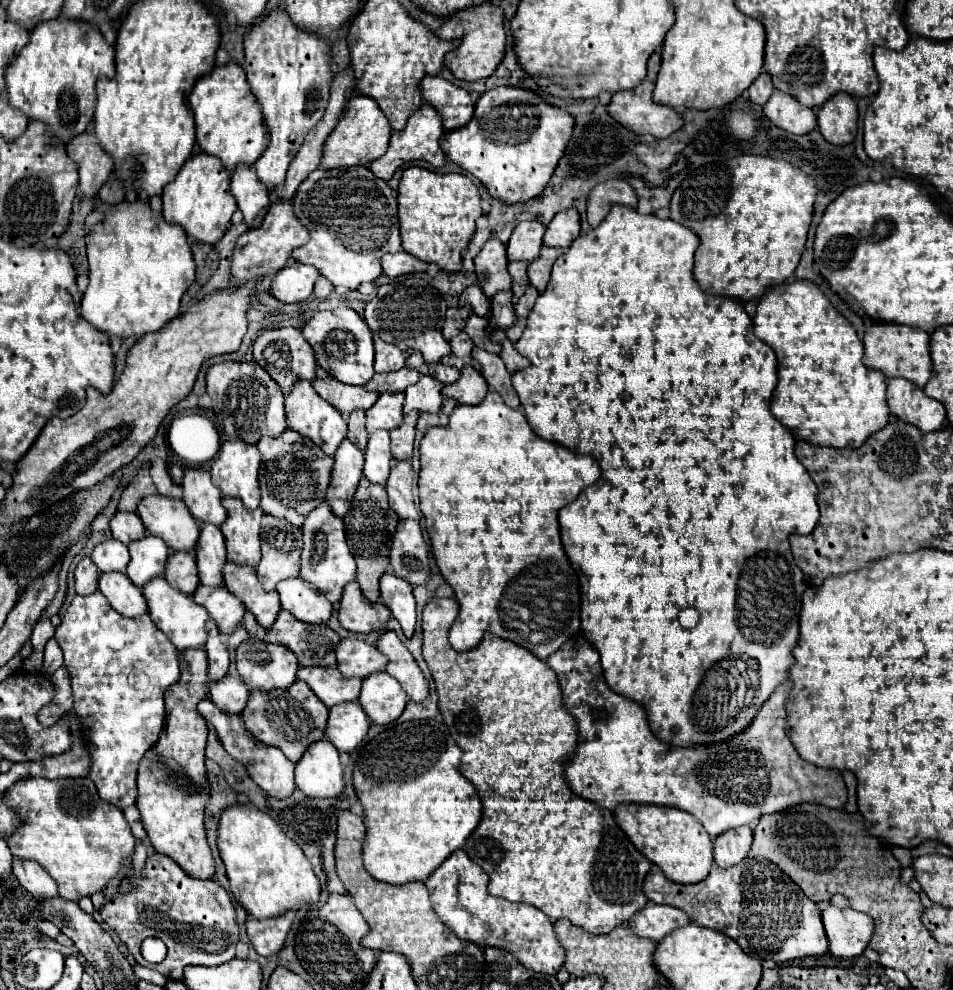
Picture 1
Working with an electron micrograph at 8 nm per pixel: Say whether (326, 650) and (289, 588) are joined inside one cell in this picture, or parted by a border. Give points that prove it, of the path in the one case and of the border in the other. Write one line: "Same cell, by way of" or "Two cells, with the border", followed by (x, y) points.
Two cells, with the border (281, 609), (285, 609), (286, 611), (293, 613), (296, 619), (299, 619), (304, 623), (327, 624)

